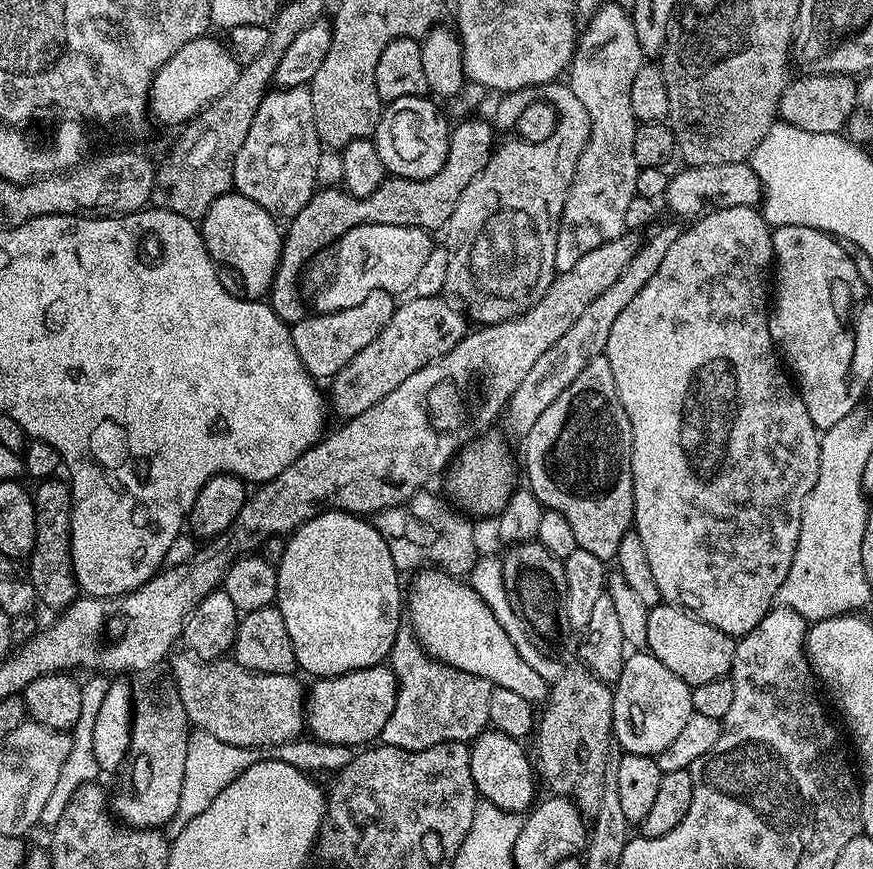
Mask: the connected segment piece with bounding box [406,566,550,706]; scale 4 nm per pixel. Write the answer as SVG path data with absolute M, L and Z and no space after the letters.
M435 566L421 567L412 578L412 589L406 592L406 620L429 656L466 670L466 674L486 678L495 687L514 690L534 706L547 701L550 682L522 662L506 630L490 614L490 606L478 598L471 583Z

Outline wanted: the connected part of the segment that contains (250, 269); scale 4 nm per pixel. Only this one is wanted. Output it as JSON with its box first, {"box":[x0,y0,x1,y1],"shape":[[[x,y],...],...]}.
{"box":[199,190,282,300],"shape":[[[229,190],[226,194],[219,196],[210,206],[210,210],[206,210],[204,219],[199,221],[200,236],[204,239],[206,250],[217,265],[225,264],[226,267],[236,271],[236,276],[240,279],[241,286],[244,287],[243,295],[249,300],[260,300],[267,297],[264,296],[267,292],[273,291],[272,282],[280,265],[280,245],[282,243],[282,228],[276,224],[279,224],[277,217],[262,210],[262,206],[258,206],[258,202],[250,202],[250,198],[246,198],[235,190]]]}

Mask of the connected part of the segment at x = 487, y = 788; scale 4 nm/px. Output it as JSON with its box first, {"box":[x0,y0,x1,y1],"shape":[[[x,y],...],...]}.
{"box":[468,727,538,813],"shape":[[[489,727],[471,741],[468,750],[470,774],[474,778],[477,793],[487,803],[498,806],[503,812],[523,813],[533,803],[532,794],[535,788],[538,788],[538,780],[529,753],[527,756],[520,744],[523,743],[517,737],[507,736],[497,728]]]}

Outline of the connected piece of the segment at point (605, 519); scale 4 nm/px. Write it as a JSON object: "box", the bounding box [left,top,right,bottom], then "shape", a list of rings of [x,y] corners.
{"box":[523,354,634,561],"shape":[[[601,354],[594,357],[590,362],[586,362],[582,372],[578,374],[578,378],[574,378],[574,382],[570,382],[570,386],[566,386],[566,390],[562,390],[562,394],[558,394],[558,398],[554,398],[554,402],[550,402],[550,406],[546,406],[546,410],[542,410],[542,414],[538,414],[538,422],[534,422],[534,426],[530,426],[530,430],[523,437],[523,440],[524,468],[528,471],[527,487],[532,489],[532,493],[538,498],[538,502],[544,505],[547,511],[562,514],[562,518],[566,518],[566,522],[570,522],[570,527],[574,529],[577,548],[590,550],[590,554],[594,554],[594,558],[599,560],[611,561],[615,557],[618,545],[622,542],[625,533],[634,524],[632,514],[634,510],[634,490],[632,489],[632,427],[630,426],[630,418],[618,398],[618,390],[614,386],[614,370],[610,370],[607,355]]]}

